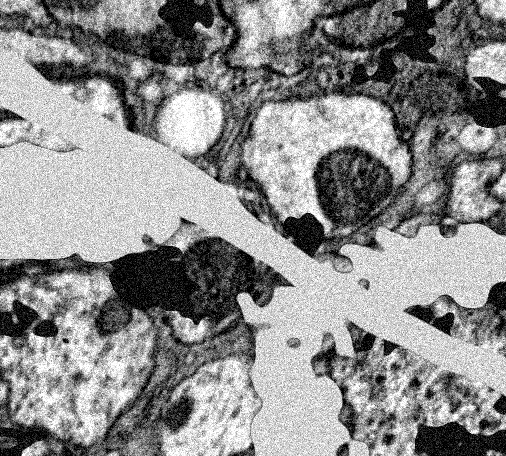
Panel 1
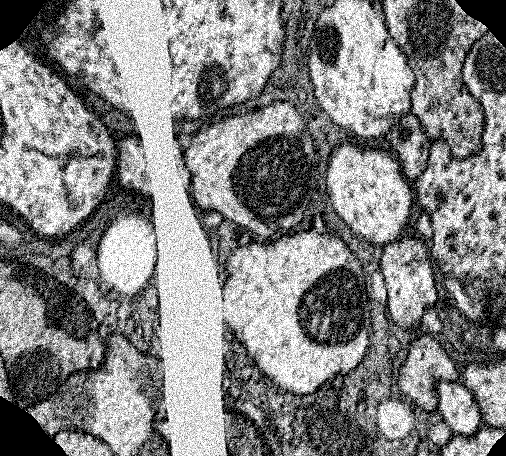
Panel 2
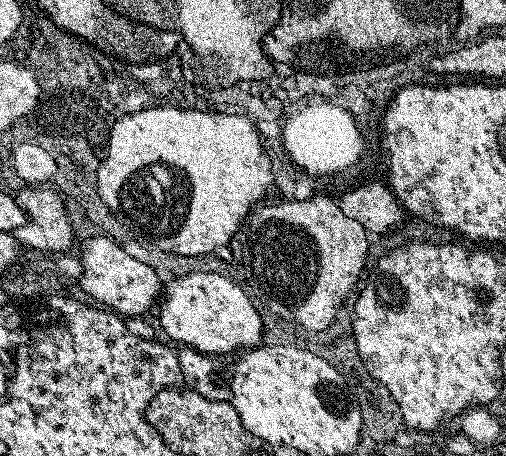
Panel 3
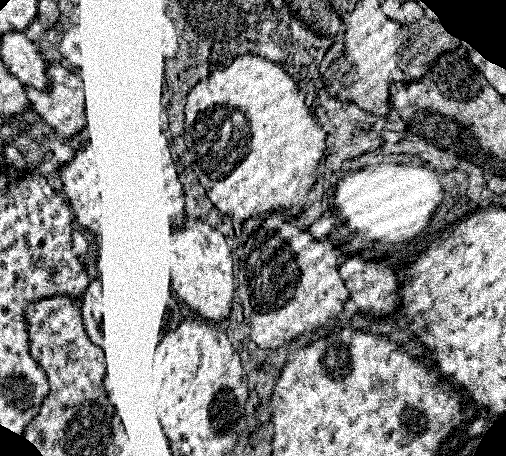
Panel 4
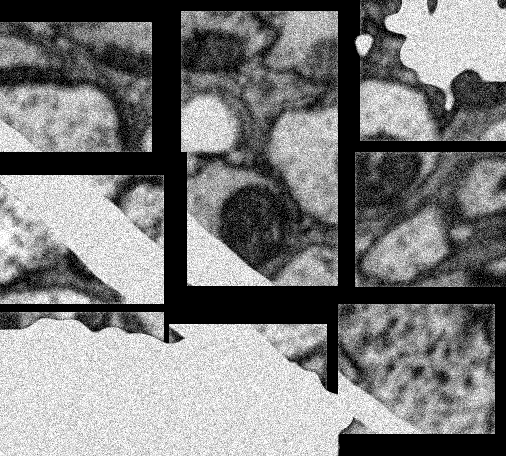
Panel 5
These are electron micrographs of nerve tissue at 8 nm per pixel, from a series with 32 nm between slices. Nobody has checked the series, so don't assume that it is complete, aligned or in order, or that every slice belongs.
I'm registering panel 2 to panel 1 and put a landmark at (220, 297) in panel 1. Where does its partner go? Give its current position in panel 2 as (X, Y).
(287, 161)

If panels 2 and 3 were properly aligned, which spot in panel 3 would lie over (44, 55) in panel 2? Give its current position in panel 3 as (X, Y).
(502, 250)

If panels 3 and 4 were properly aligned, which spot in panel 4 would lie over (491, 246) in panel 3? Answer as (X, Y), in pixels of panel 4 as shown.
(452, 388)

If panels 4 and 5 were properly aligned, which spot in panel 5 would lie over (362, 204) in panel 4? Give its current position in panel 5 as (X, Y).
(215, 140)

